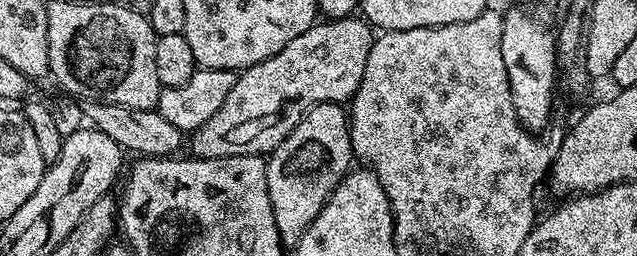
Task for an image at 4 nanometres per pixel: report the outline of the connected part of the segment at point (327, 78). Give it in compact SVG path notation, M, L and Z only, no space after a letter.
M361 16L334 18L318 21L303 36L295 36L287 48L275 52L267 60L249 66L237 74L227 100L219 104L219 112L207 120L200 130L192 131L192 153L199 158L230 158L244 154L268 156L274 148L299 124L302 114L320 102L348 103L363 80L363 68L367 68L367 56L373 47L374 27Z

